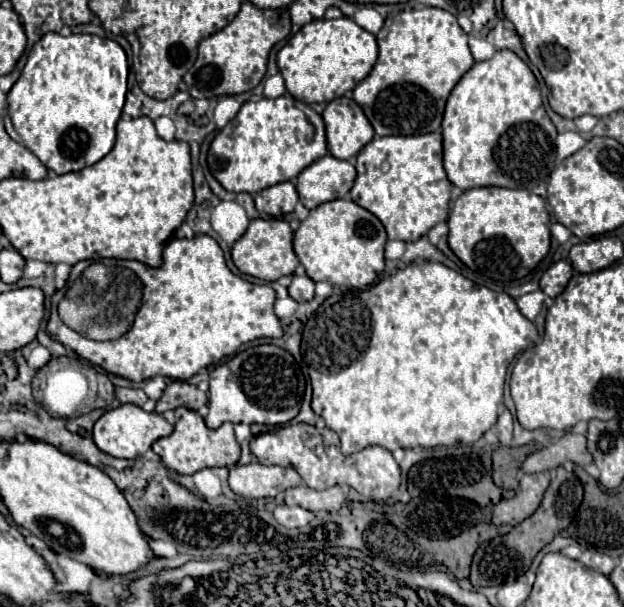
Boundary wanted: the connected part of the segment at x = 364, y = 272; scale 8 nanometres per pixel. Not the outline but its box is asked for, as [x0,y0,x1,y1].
[294,199,388,289]

